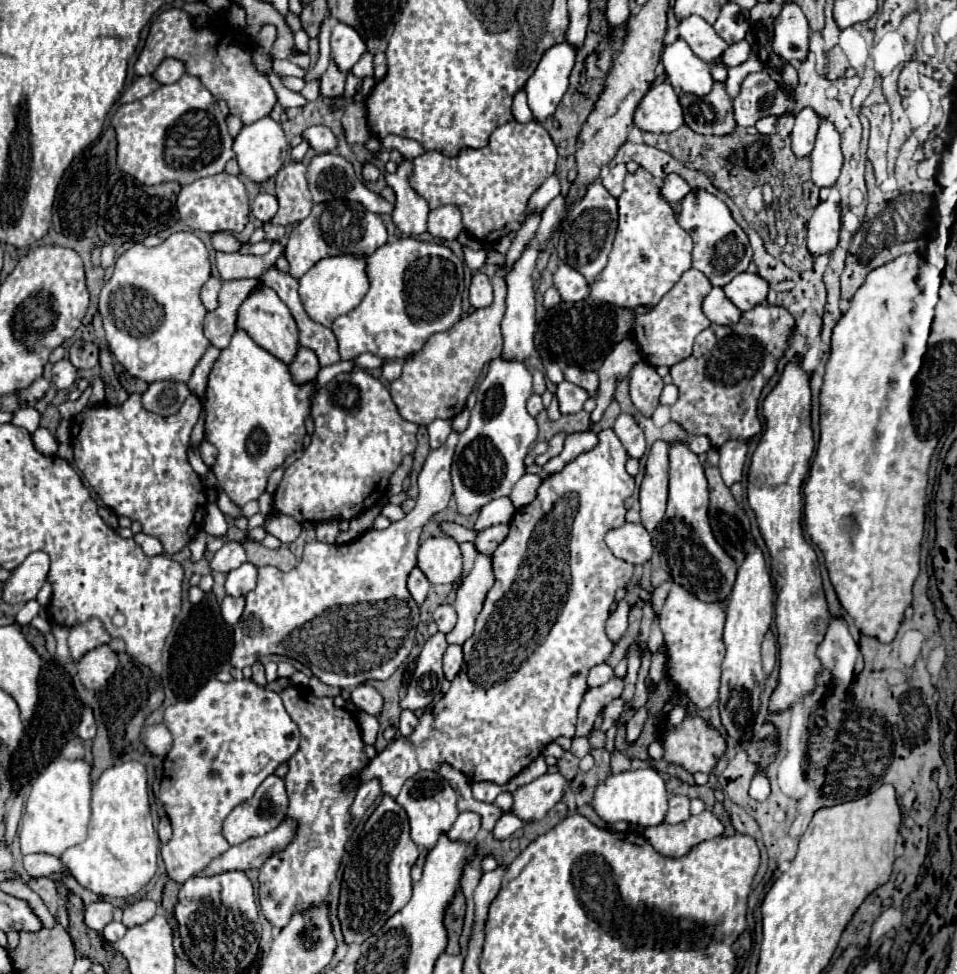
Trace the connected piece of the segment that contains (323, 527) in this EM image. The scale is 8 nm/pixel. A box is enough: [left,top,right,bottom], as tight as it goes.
[316,521,338,543]

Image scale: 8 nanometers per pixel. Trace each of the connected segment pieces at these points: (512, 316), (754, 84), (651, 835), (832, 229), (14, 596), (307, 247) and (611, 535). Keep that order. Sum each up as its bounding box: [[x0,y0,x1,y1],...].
[[502,241,538,359],[734,73,790,127],[644,811,724,857],[808,201,842,255],[2,551,50,603],[286,199,386,279],[606,523,652,565]]

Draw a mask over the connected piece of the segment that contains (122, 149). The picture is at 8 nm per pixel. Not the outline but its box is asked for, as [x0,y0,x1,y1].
[112,75,234,185]

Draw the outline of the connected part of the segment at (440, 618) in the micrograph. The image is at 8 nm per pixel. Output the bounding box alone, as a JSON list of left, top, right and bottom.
[434,605,456,633]

